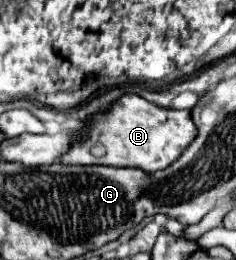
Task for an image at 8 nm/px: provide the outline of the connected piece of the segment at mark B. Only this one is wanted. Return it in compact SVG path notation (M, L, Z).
M124 95L112 105L112 109L98 113L92 123L82 129L82 135L82 141L62 157L62 163L136 167L144 173L156 173L176 161L180 153L196 139L196 125L190 111L166 109L148 103L138 95Z

